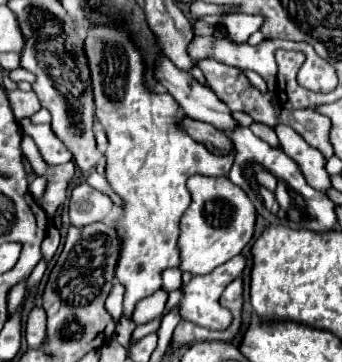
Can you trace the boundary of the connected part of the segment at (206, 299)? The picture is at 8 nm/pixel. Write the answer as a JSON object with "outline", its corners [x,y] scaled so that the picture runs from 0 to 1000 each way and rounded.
{"outline":[[[681,707],[681,718],[670,718],[664,729],[646,729],[635,735],[623,751],[611,757],[588,757],[588,762],[564,762],[558,779],[541,790],[541,807],[535,807],[535,829],[529,829],[529,878],[535,884],[558,884],[582,901],[599,901],[599,906],[617,906],[617,912],[658,912],[681,873],[670,856],[658,856],[646,840],[640,840],[640,823],[658,801],[658,790],[670,779],[681,779],[716,740],[722,729],[722,713],[716,707]]]}

